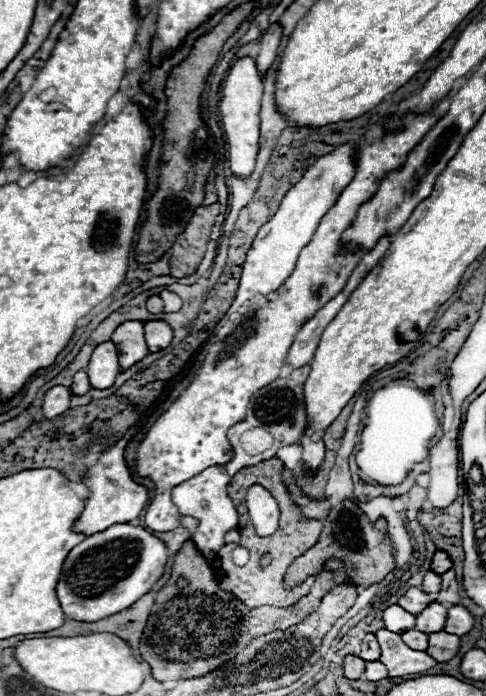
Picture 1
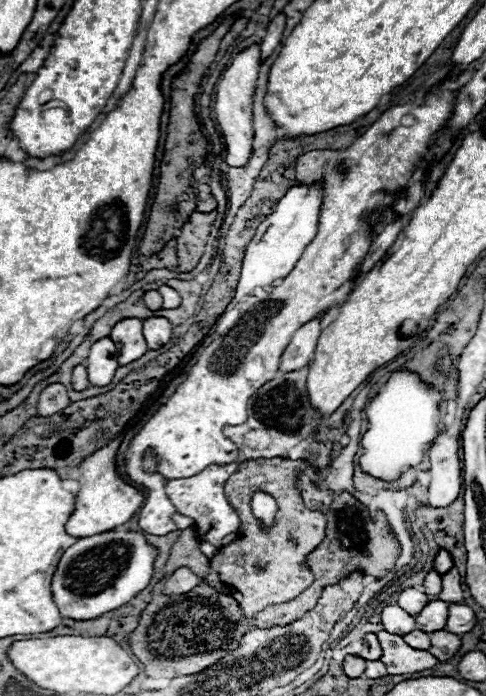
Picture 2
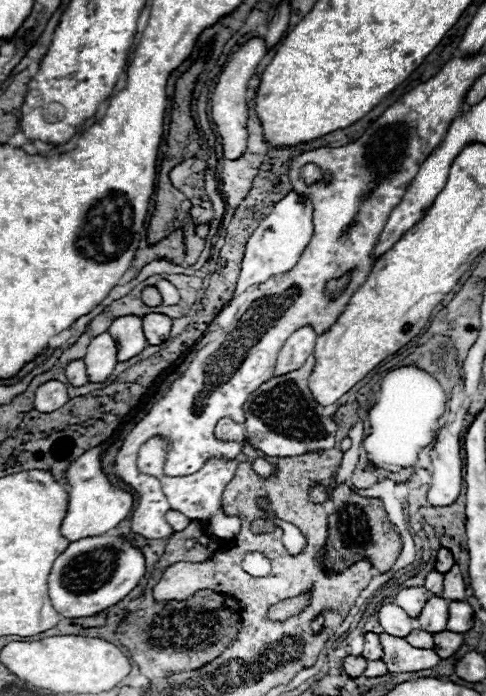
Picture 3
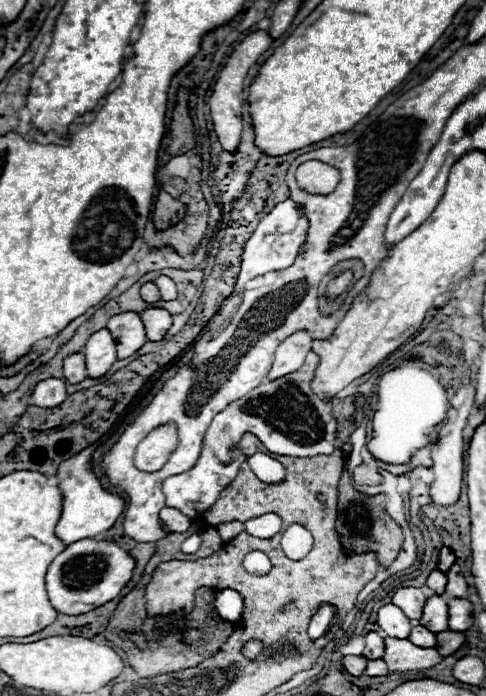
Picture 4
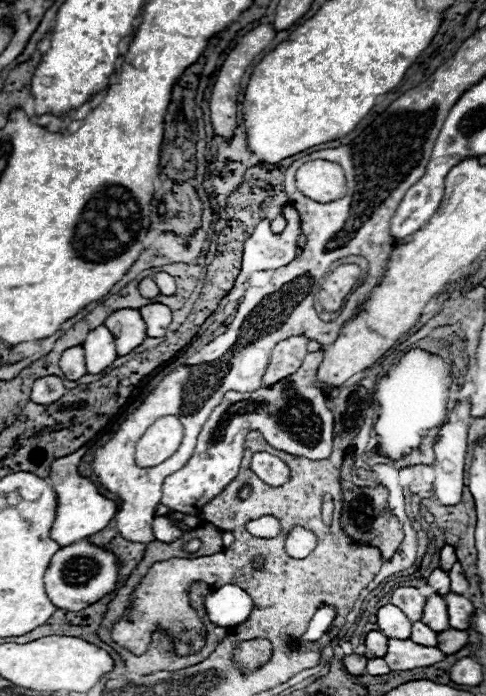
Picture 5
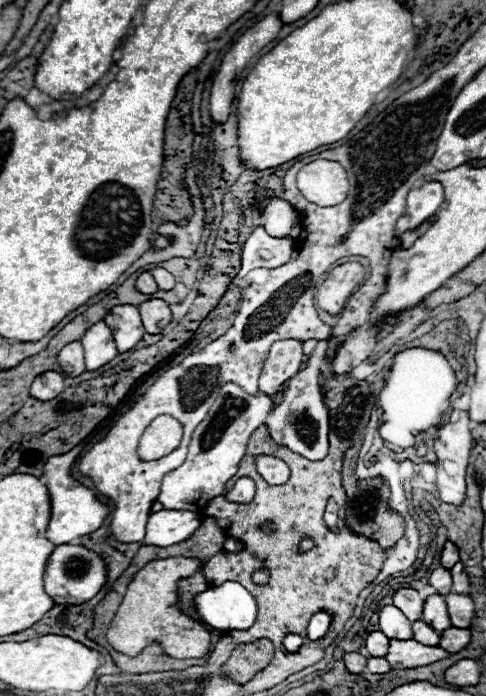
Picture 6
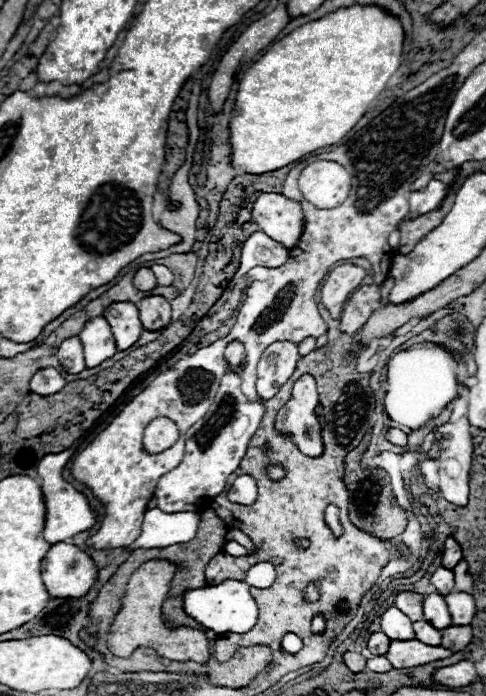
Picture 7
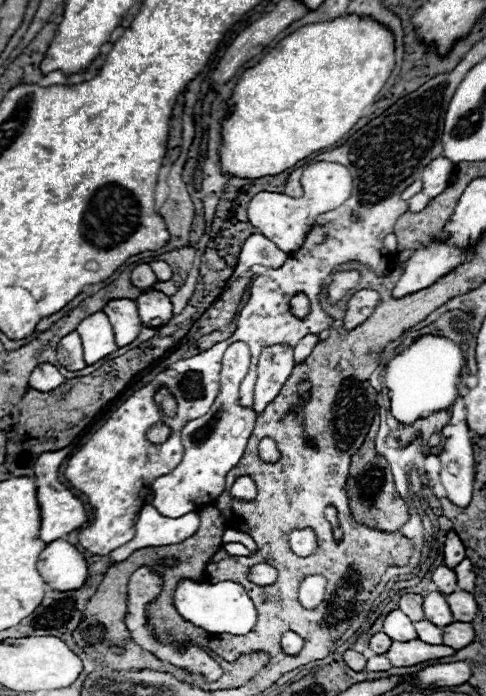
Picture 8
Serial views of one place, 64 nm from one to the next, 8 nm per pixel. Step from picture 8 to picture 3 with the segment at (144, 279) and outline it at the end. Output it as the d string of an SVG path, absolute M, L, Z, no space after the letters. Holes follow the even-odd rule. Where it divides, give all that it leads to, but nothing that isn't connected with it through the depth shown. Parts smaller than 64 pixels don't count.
M146 286L142 290L142 302L146 302L146 306L158 306L158 304L162 304L160 292L154 286Z

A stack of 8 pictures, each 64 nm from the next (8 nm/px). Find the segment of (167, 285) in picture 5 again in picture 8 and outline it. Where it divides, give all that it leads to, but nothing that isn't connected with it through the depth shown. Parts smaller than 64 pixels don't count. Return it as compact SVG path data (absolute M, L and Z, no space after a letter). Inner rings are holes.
M152 260L150 266L152 266L154 274L158 276L158 280L170 280L170 278L172 278L172 270L170 270L170 266L168 266L166 262L162 262L162 260Z

